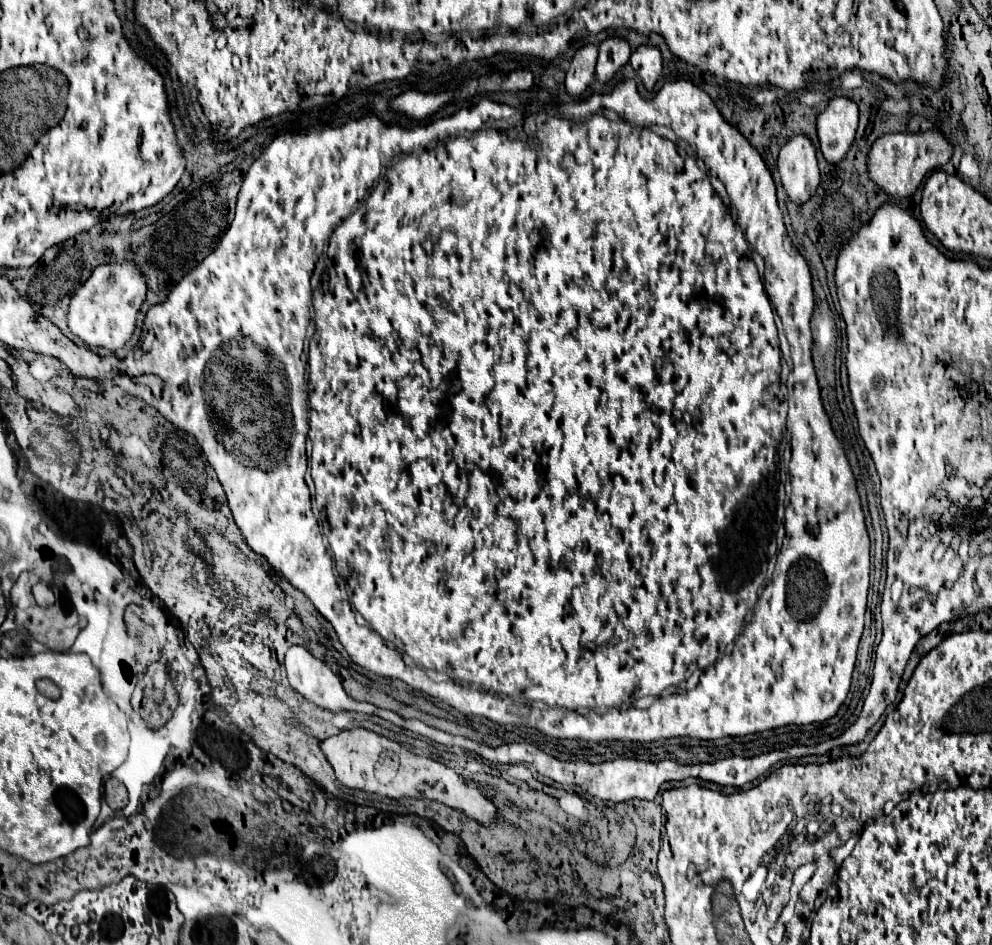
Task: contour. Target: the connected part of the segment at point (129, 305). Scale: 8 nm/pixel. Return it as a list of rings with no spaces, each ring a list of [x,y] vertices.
[[[132,263],[100,265],[94,269],[90,279],[74,293],[68,309],[68,327],[86,347],[116,351],[130,339],[144,297],[146,279]]]

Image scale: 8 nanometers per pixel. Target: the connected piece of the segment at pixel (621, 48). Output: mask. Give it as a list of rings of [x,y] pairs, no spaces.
[[[606,39],[600,47],[600,55],[598,55],[598,65],[596,65],[596,77],[602,85],[606,85],[608,81],[614,79],[614,75],[628,65],[630,61],[630,45],[624,39]]]

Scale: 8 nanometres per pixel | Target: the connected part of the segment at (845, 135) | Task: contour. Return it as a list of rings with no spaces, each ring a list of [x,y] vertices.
[[[832,99],[826,111],[818,117],[818,139],[822,155],[828,163],[840,163],[856,137],[858,129],[858,105],[850,99]]]

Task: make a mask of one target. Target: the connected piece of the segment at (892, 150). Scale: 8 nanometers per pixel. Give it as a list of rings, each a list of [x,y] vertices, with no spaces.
[[[939,127],[917,134],[886,134],[874,141],[866,159],[866,169],[870,179],[882,193],[888,193],[890,197],[900,201],[910,201],[916,189],[926,179],[926,175],[932,173],[936,167],[948,163],[950,155],[952,155],[952,147],[944,139],[944,134]]]

